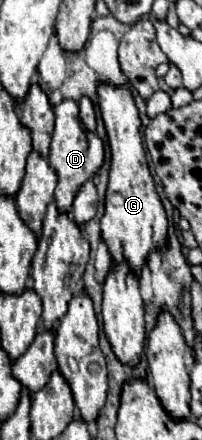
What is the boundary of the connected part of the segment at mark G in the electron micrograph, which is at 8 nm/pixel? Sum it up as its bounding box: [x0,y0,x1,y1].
[98,82,168,272]

